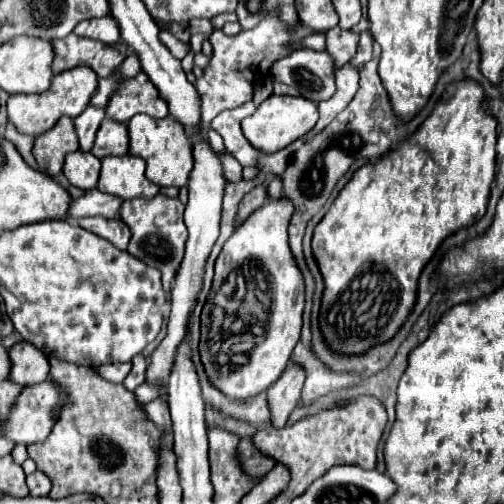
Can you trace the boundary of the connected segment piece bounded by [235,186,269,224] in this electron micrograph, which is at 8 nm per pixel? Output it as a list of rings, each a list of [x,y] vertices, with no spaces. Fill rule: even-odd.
[[[257,186],[257,188],[253,188],[243,200],[241,200],[241,204],[239,204],[239,210],[237,210],[237,224],[241,224],[243,220],[247,220],[247,216],[255,210],[255,208],[259,208],[259,206],[263,206],[265,202],[269,200],[269,196],[267,196],[267,190],[263,188],[263,186]]]

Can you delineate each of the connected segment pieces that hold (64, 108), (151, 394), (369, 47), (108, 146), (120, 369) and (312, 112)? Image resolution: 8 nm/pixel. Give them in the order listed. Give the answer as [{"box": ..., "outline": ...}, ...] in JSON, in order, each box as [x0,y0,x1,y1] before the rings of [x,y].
[{"box":[7,66,97,136],"outline":[[[75,66],[71,70],[53,76],[51,88],[43,94],[13,94],[7,100],[9,120],[21,134],[33,134],[33,136],[41,134],[45,130],[51,130],[61,116],[77,118],[89,106],[89,100],[95,94],[95,90],[97,90],[97,74],[87,66]]]},{"box":[133,384,159,406],"outline":[[[141,384],[133,394],[135,394],[137,404],[141,404],[141,406],[155,400],[155,398],[159,398],[159,390],[155,386],[151,386],[151,384]]]},{"box":[351,32,373,70],"outline":[[[361,32],[359,50],[357,50],[355,58],[351,60],[351,66],[353,66],[355,70],[361,70],[371,58],[373,58],[373,38],[371,38],[369,32]]]},{"box":[91,118,129,158],"outline":[[[105,118],[103,124],[99,126],[97,140],[95,140],[95,146],[91,152],[97,158],[105,158],[105,156],[123,156],[123,154],[127,154],[127,148],[129,148],[127,126],[123,122]]]},{"box":[97,364,131,384],"outline":[[[103,364],[97,368],[99,376],[103,376],[107,382],[113,382],[113,384],[121,384],[125,380],[125,376],[129,374],[131,370],[131,364]]]},{"box":[243,94,319,154],"outline":[[[273,94],[257,108],[253,116],[243,120],[243,134],[255,148],[259,148],[265,154],[271,154],[289,146],[297,138],[305,136],[315,126],[317,118],[319,118],[319,112],[317,112],[315,102],[303,96],[275,96]]]}]

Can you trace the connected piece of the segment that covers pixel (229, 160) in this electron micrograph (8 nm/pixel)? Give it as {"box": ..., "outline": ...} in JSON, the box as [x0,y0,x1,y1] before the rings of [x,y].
{"box":[221,154,243,182],"outline":[[[221,154],[221,162],[223,162],[223,170],[225,170],[225,178],[229,182],[239,182],[243,180],[243,166],[229,154]]]}

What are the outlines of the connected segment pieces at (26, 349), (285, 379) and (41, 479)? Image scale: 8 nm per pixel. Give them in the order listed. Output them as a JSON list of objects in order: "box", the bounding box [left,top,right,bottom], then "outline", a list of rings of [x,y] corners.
[{"box":[9,342,49,386],"outline":[[[27,342],[15,344],[9,350],[9,358],[13,362],[9,378],[21,386],[39,384],[49,376],[47,356],[33,344],[27,344]]]},{"box":[267,364,305,428],"outline":[[[289,364],[289,368],[283,372],[283,376],[267,392],[271,424],[275,428],[283,428],[287,424],[289,414],[299,404],[303,380],[305,380],[303,368],[299,368],[295,364]]]},{"box":[27,472,51,496],"outline":[[[33,472],[27,476],[27,486],[31,496],[47,496],[51,490],[51,480],[43,472]]]}]

